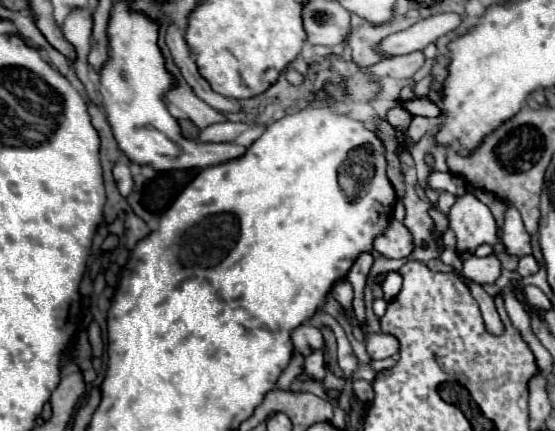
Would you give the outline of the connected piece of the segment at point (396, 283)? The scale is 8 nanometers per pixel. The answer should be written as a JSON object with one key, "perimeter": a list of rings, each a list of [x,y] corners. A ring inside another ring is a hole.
{"perimeter":[[[390,272],[390,274],[386,276],[384,284],[382,284],[382,290],[384,290],[384,300],[386,300],[386,302],[394,300],[394,296],[398,296],[400,288],[402,288],[402,276],[400,276],[398,272]]]}

